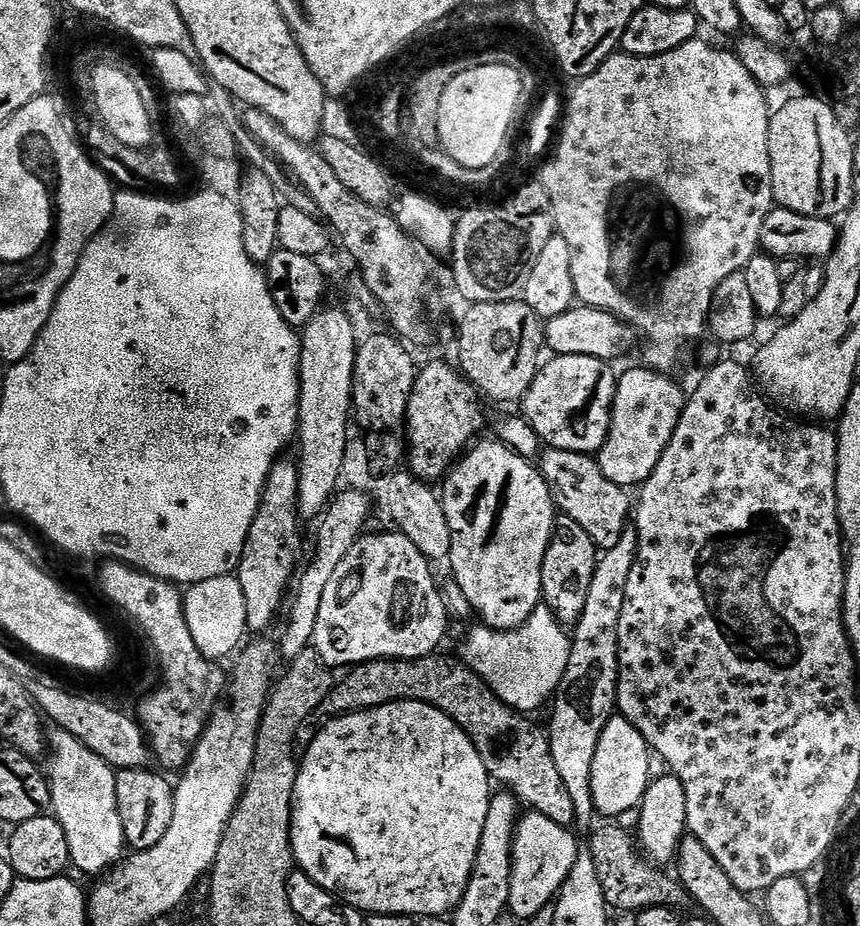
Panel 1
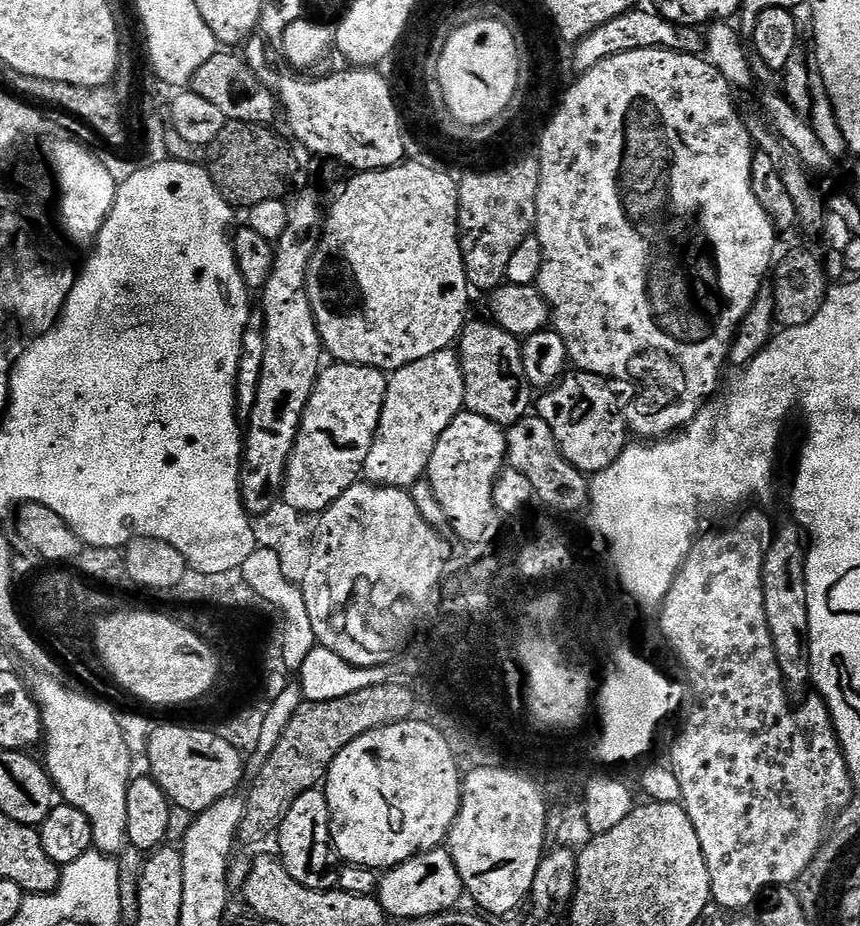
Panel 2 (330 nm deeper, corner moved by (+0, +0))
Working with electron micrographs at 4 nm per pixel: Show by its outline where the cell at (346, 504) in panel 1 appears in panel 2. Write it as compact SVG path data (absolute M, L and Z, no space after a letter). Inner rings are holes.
M453 350L439 351L418 362L408 363L391 373L387 386L387 396L383 402L382 418L379 420L375 440L371 444L362 473L367 483L382 484L388 487L409 489L426 473L429 460L442 432L452 420L463 411L465 383L459 355Z

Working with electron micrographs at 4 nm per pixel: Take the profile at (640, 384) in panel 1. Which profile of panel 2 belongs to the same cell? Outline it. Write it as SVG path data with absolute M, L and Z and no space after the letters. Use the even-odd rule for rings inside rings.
M576 370L547 389L541 395L544 397L538 400L538 415L546 422L546 426L550 426L550 430L554 430L560 452L585 474L605 472L626 447L626 416L623 411L620 413L611 386L605 377Z

